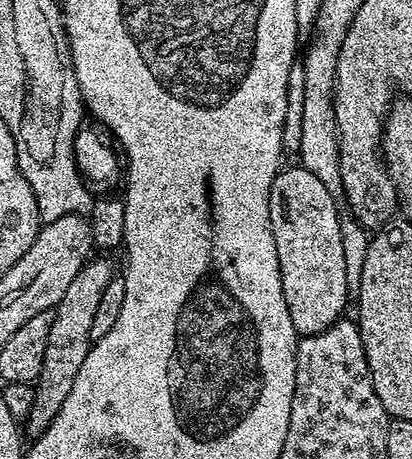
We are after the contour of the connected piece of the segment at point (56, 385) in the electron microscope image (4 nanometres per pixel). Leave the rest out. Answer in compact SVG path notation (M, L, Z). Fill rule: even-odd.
M98 256L102 257L87 260L76 279L72 279L68 291L64 291L64 299L60 299L60 303L53 308L52 331L48 331L48 347L44 347L44 367L34 385L30 413L24 419L25 432L31 438L39 437L50 426L52 419L56 419L60 407L64 407L64 399L72 395L72 383L76 383L76 374L90 350L92 318L96 315L100 299L104 299L104 287L108 287L116 275L113 263L106 258L109 256Z

